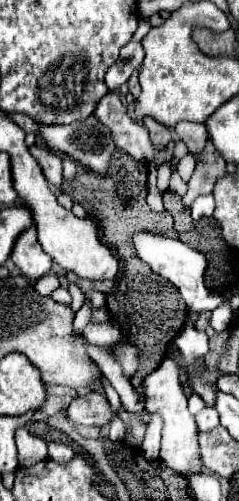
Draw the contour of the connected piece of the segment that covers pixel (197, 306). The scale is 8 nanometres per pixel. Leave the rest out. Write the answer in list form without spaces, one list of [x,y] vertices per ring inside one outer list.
[[[146,232],[134,234],[134,248],[136,248],[138,258],[142,258],[142,262],[146,262],[156,274],[164,276],[180,290],[188,310],[196,310],[196,312],[216,310],[222,304],[222,298],[212,298],[204,284],[208,260],[202,252],[186,246],[184,242],[180,242],[176,238],[164,238],[164,236],[154,236],[154,234],[146,234]]]

